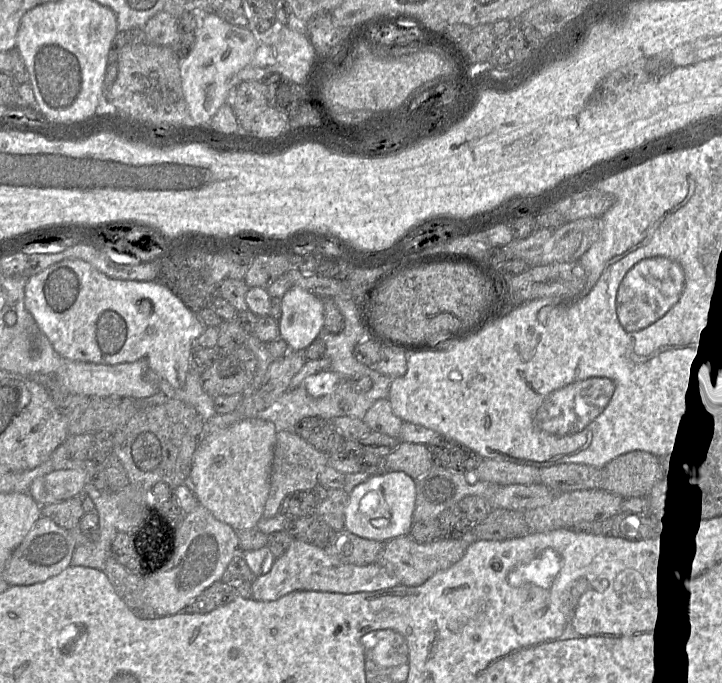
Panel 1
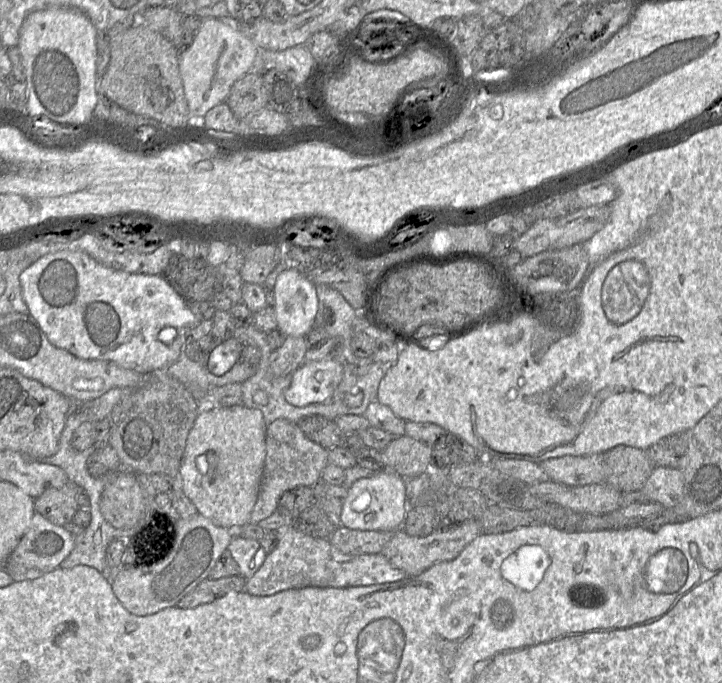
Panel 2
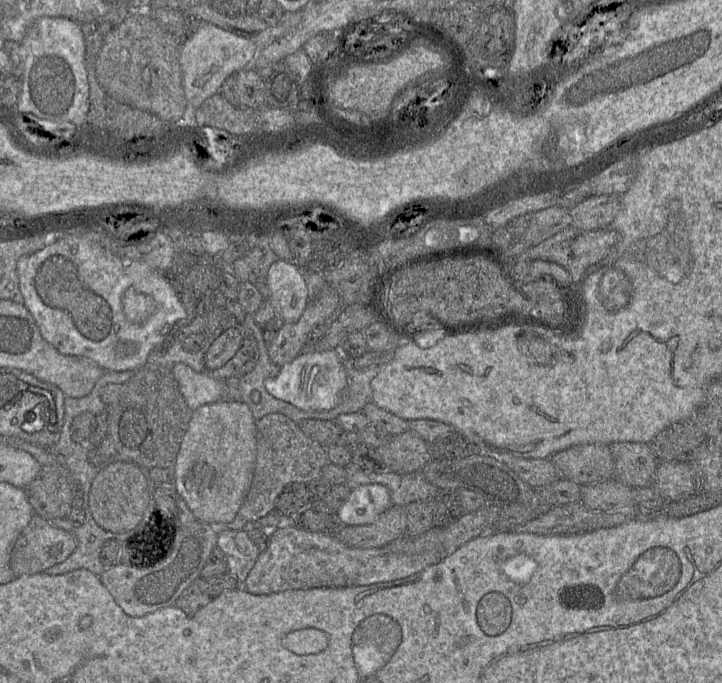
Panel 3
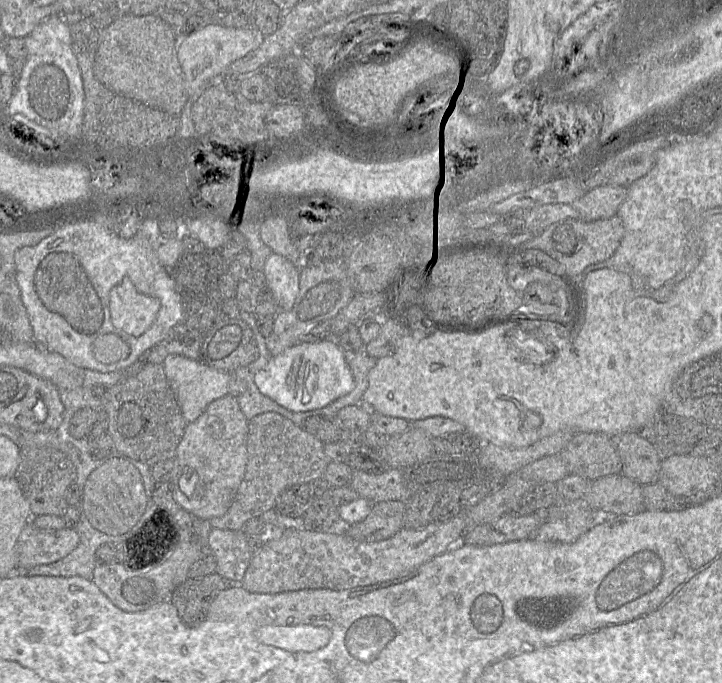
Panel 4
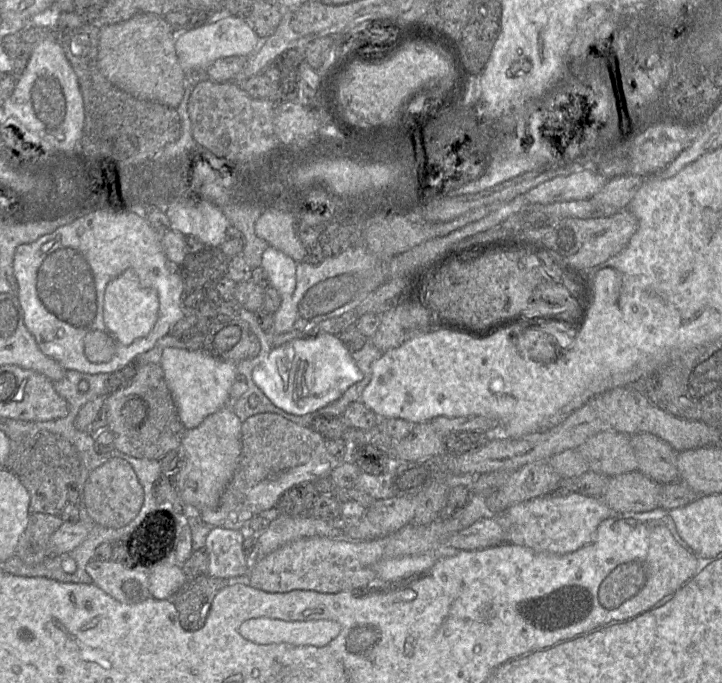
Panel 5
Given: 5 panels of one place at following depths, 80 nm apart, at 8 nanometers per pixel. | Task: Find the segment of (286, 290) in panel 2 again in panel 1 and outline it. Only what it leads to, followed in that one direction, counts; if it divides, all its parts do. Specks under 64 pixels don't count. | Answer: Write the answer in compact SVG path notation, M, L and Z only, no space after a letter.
M291 287L281 298L281 318L278 321L279 338L283 339L291 351L303 352L320 335L324 326L322 300L314 294L298 287Z

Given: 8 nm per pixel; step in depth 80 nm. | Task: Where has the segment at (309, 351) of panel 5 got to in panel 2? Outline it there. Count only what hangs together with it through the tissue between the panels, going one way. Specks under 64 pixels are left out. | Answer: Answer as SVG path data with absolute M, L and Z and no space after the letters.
M338 359L304 362L292 373L291 383L284 392L285 399L296 407L324 403L332 397L342 373L343 365Z

